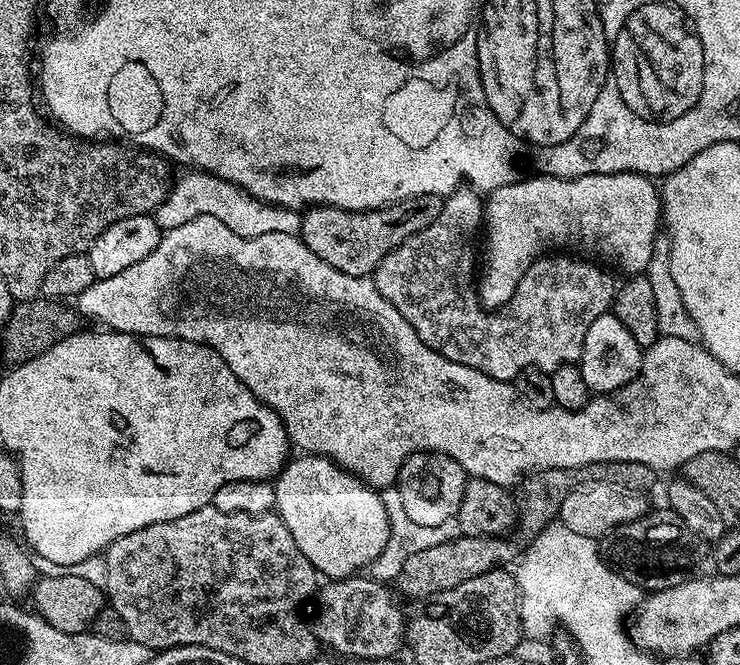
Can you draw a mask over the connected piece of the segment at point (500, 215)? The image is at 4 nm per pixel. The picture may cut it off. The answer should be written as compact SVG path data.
M637 172L590 174L589 176L574 176L571 178L565 178L562 176L542 176L536 174L531 178L522 178L513 184L507 184L501 188L494 188L491 192L487 193L486 203L484 205L484 222L482 225L482 240L484 236L484 248L482 244L482 271L478 276L478 295L480 297L480 305L489 310L495 310L501 308L506 302L510 302L510 298L514 294L514 290L518 286L518 282L522 282L522 274L526 274L526 270L533 264L534 261L539 260L542 256L555 253L557 250L567 250L572 254L583 254L585 257L599 258L601 261L609 260L609 262L604 262L611 265L613 269L621 268L621 270L624 271L624 274L647 273L648 263L650 262L652 251L654 250L654 246L658 240L656 231L661 231L661 228L662 213L660 210L659 187L657 187L657 185L653 183L649 177L639 176Z

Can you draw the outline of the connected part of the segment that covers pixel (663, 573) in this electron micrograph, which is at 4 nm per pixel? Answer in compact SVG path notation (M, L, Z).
M649 510L634 522L614 526L605 536L599 537L598 547L605 564L626 582L638 586L645 593L661 592L691 580L702 580L716 572L712 557L713 545L698 538L670 510Z

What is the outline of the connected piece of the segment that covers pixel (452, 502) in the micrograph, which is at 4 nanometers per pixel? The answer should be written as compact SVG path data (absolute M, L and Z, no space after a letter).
M416 452L403 463L399 471L396 489L406 518L414 522L417 529L433 528L448 524L461 508L467 472L448 455L435 452Z

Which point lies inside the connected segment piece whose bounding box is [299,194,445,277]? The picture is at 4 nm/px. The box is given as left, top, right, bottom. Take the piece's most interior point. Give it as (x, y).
(355, 242)

